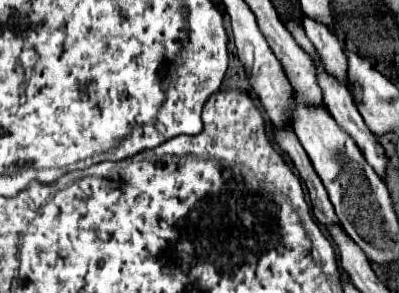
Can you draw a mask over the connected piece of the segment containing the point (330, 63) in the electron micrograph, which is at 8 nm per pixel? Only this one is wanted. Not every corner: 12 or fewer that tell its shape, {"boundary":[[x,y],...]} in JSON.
{"boundary":[[326,25],[302,27],[326,71],[346,87],[346,55]]}

